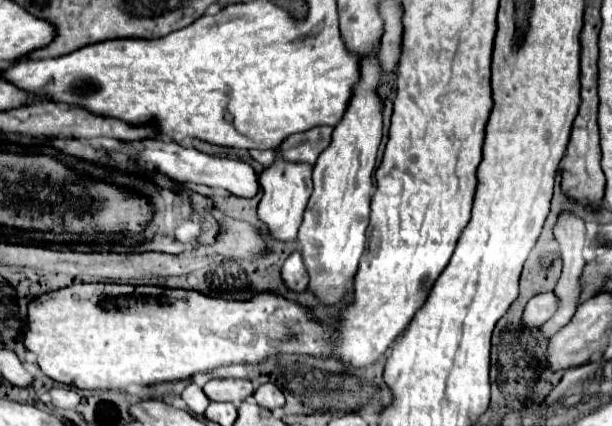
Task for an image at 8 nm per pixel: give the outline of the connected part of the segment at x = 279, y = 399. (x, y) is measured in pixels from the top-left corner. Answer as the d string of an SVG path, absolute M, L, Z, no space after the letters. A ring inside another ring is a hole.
M262 384L256 392L254 392L254 400L266 408L266 410L274 410L278 406L284 406L284 394L280 392L278 386L274 384Z

